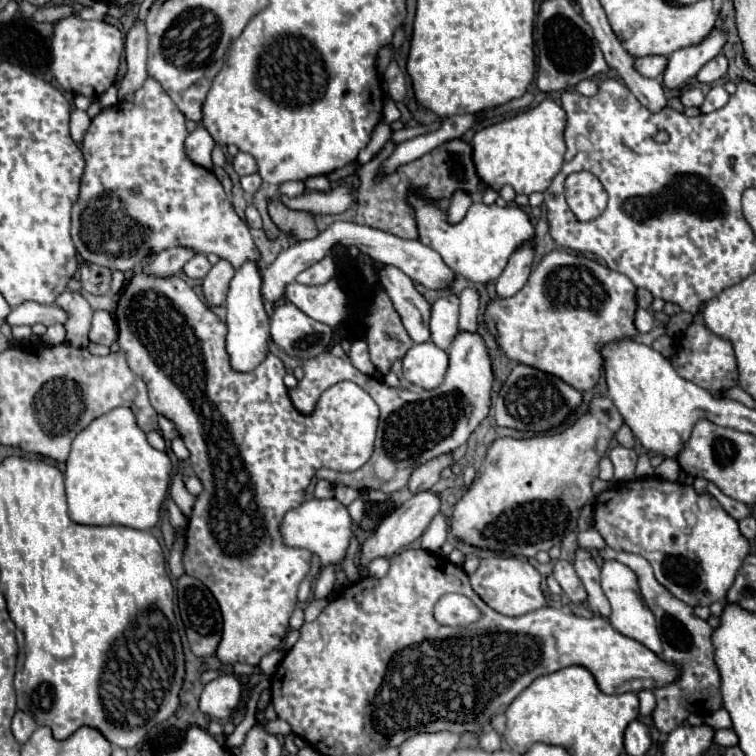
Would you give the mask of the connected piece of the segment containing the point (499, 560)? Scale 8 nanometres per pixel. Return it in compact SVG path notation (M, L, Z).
M497 554L489 558L481 559L477 571L469 575L473 591L497 613L519 617L531 611L537 611L545 607L545 597L541 589L541 575L535 567L531 567L524 557L513 557L513 555Z

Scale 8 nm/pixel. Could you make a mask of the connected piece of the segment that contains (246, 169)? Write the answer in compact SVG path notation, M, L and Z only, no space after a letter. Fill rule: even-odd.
M239 151L235 157L233 157L233 167L239 175L249 175L249 173L255 173L257 171L257 165L255 165L255 159L249 155L249 153L243 153Z

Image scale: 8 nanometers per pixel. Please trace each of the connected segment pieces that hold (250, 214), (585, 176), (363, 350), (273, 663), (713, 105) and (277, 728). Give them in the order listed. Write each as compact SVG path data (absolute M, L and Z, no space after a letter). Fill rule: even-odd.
M254 206L247 207L245 220L249 227L255 227L255 229L261 229L263 227L262 218L259 217L259 211L257 211L257 208Z
M587 171L573 173L567 177L565 195L571 211L583 221L595 219L607 203L607 195L599 179L595 175L589 175Z
M355 339L353 343L351 343L351 349L349 349L349 359L351 359L351 363L361 371L361 373L365 373L365 375L373 375L375 373L375 365L371 363L371 359L369 359L369 347L367 347L367 343L363 341L363 339Z
M271 651L271 653L267 653L267 655L261 659L259 667L263 669L265 675L273 675L275 669L277 669L277 665L279 665L279 661L281 661L281 657L283 657L281 651Z
M715 85L715 87L711 87L711 91L707 93L705 103L701 105L701 111L703 111L703 113L711 113L711 111L723 107L727 101L729 101L729 93L727 93L721 85Z
M277 719L277 721L271 721L271 723L267 723L267 731L269 733L275 733L275 735L289 735L291 733L291 727L289 727L289 723L285 723L283 719Z

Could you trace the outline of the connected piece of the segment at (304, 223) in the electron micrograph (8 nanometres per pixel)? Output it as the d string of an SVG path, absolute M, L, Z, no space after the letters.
M277 199L269 201L269 217L273 223L277 223L277 227L281 227L283 233L289 235L289 231L293 231L295 239L313 239L319 235L315 217L311 213L289 209Z

